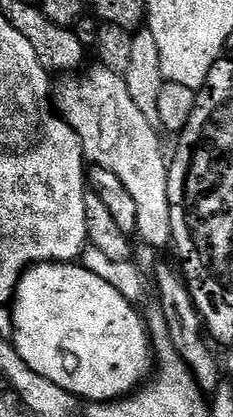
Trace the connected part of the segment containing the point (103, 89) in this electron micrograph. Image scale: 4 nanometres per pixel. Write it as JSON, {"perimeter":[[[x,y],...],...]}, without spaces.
{"perimeter":[[[103,66],[95,67],[87,67],[81,74],[63,75],[59,79],[62,81],[59,84],[57,81],[52,88],[53,107],[58,115],[68,122],[68,126],[76,130],[87,161],[104,170],[112,170],[112,174],[116,174],[116,178],[124,182],[128,194],[132,194],[132,199],[136,202],[137,235],[142,236],[143,242],[151,244],[154,248],[167,247],[169,249],[173,236],[170,203],[168,202],[168,178],[166,177],[168,156],[167,153],[162,153],[162,144],[158,141],[159,129],[150,124],[148,118],[144,118],[144,114],[140,114],[140,106],[132,102],[132,94],[128,94],[128,86],[121,75]]]}

